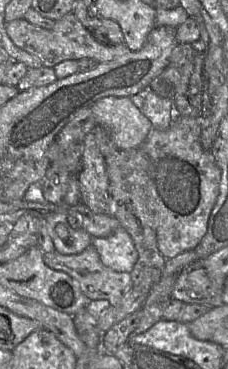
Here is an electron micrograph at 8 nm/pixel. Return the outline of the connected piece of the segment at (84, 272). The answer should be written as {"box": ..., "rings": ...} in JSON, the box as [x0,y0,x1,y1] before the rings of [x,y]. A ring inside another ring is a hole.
{"box":[43,245,133,306],"rings":[[[93,245],[79,254],[64,255],[56,250],[43,254],[45,264],[58,271],[62,271],[74,278],[83,294],[90,300],[107,300],[111,306],[120,304],[125,295],[133,288],[133,282],[128,272],[117,272],[105,266],[99,253]]]}

